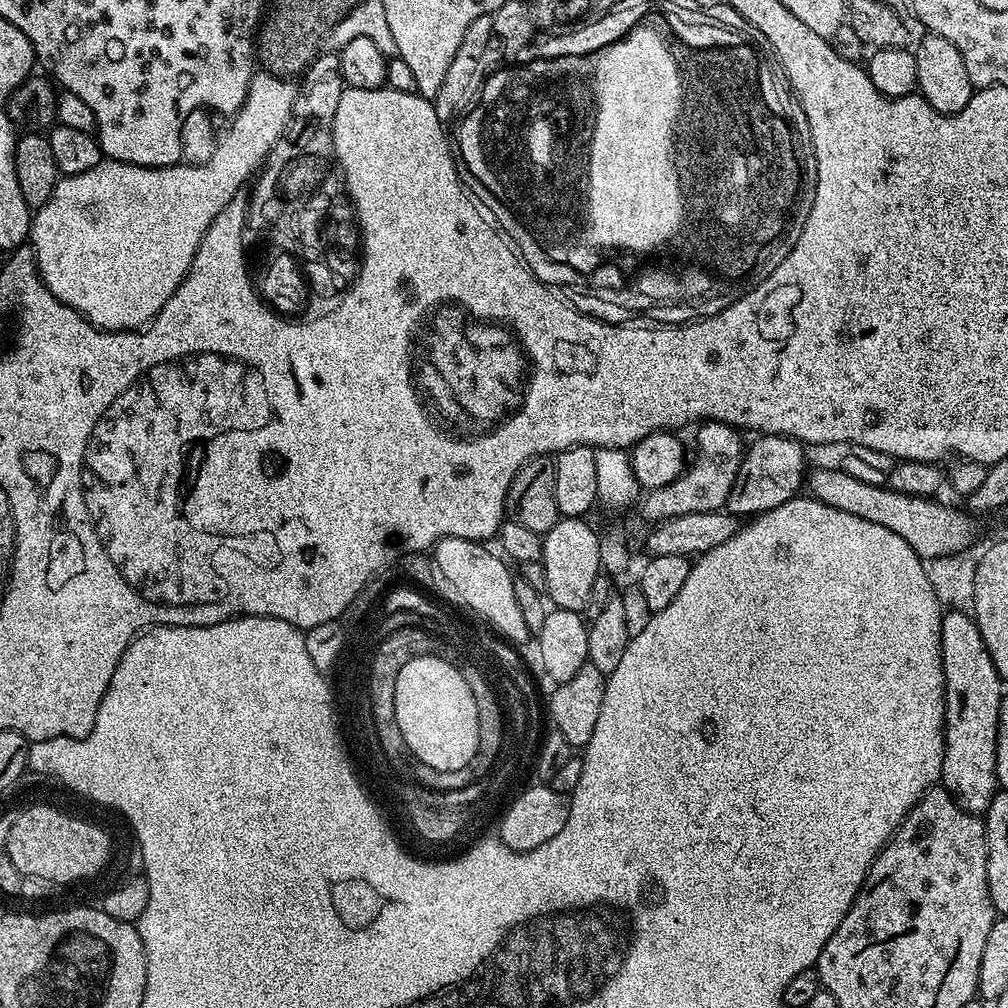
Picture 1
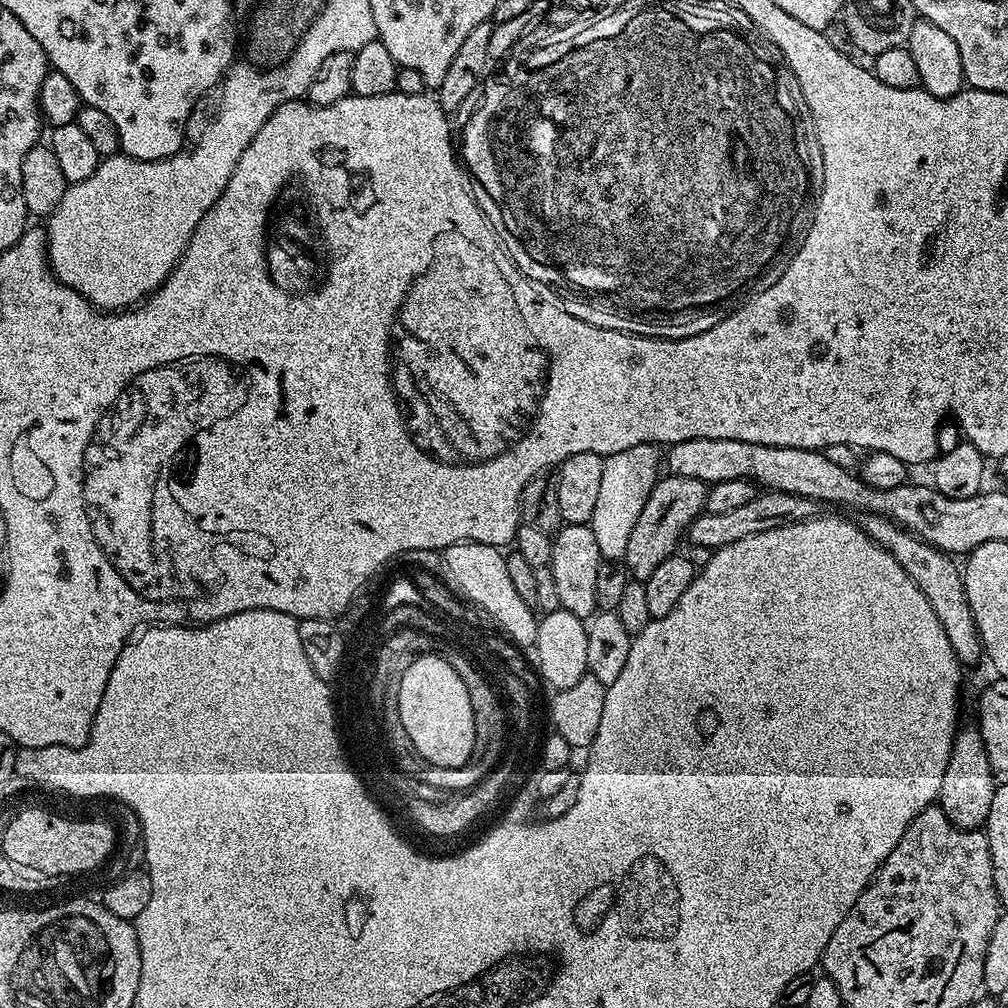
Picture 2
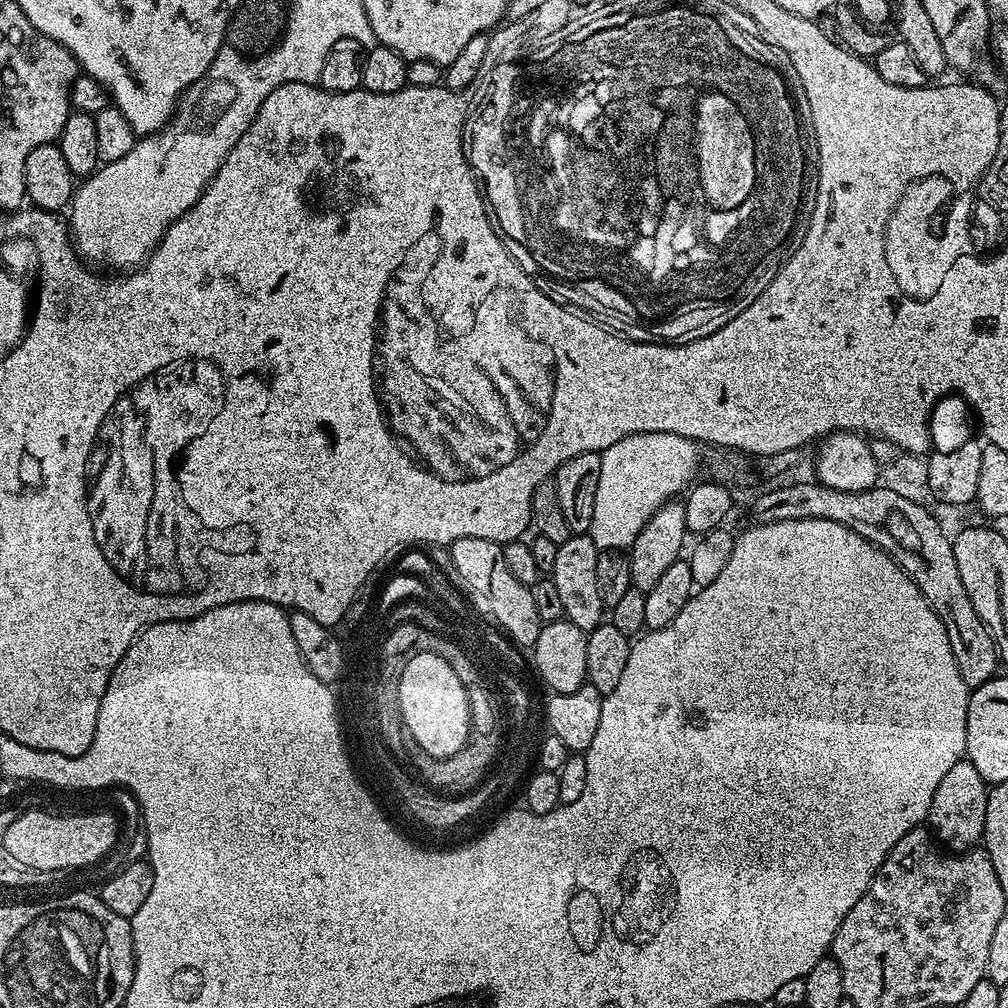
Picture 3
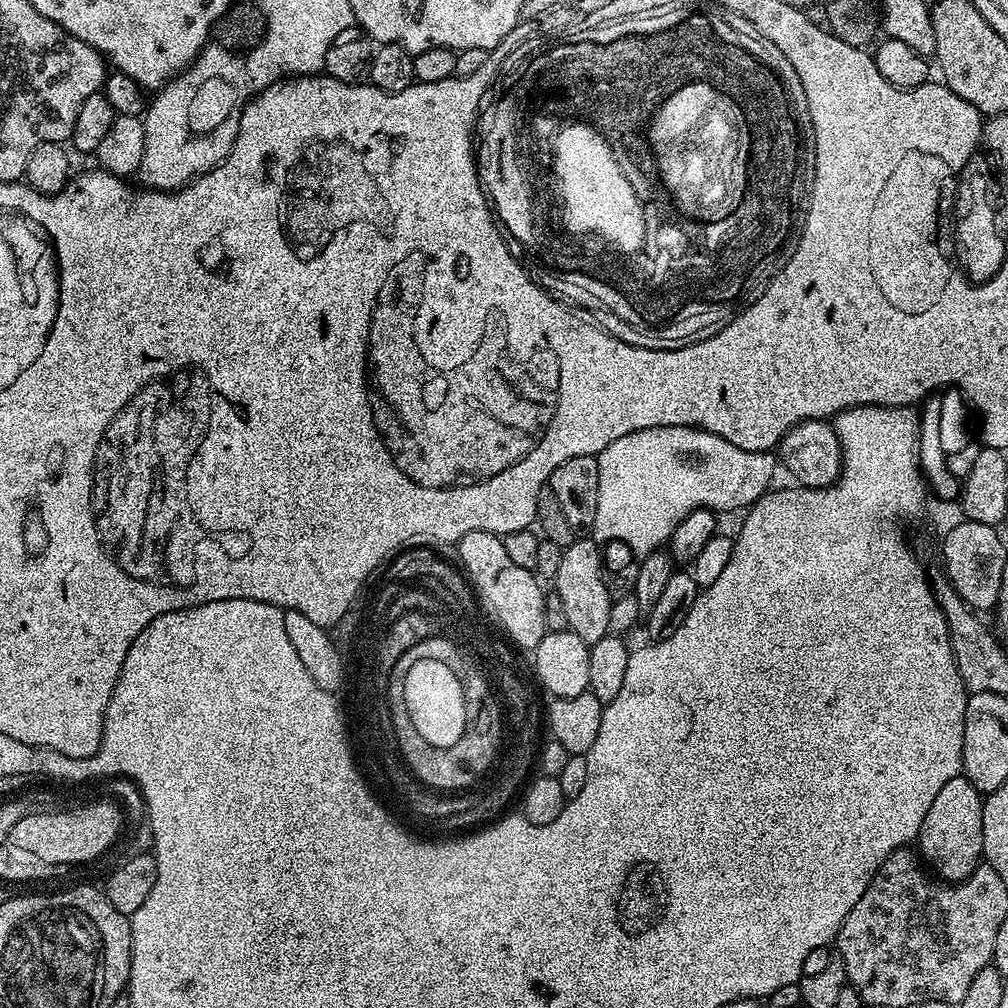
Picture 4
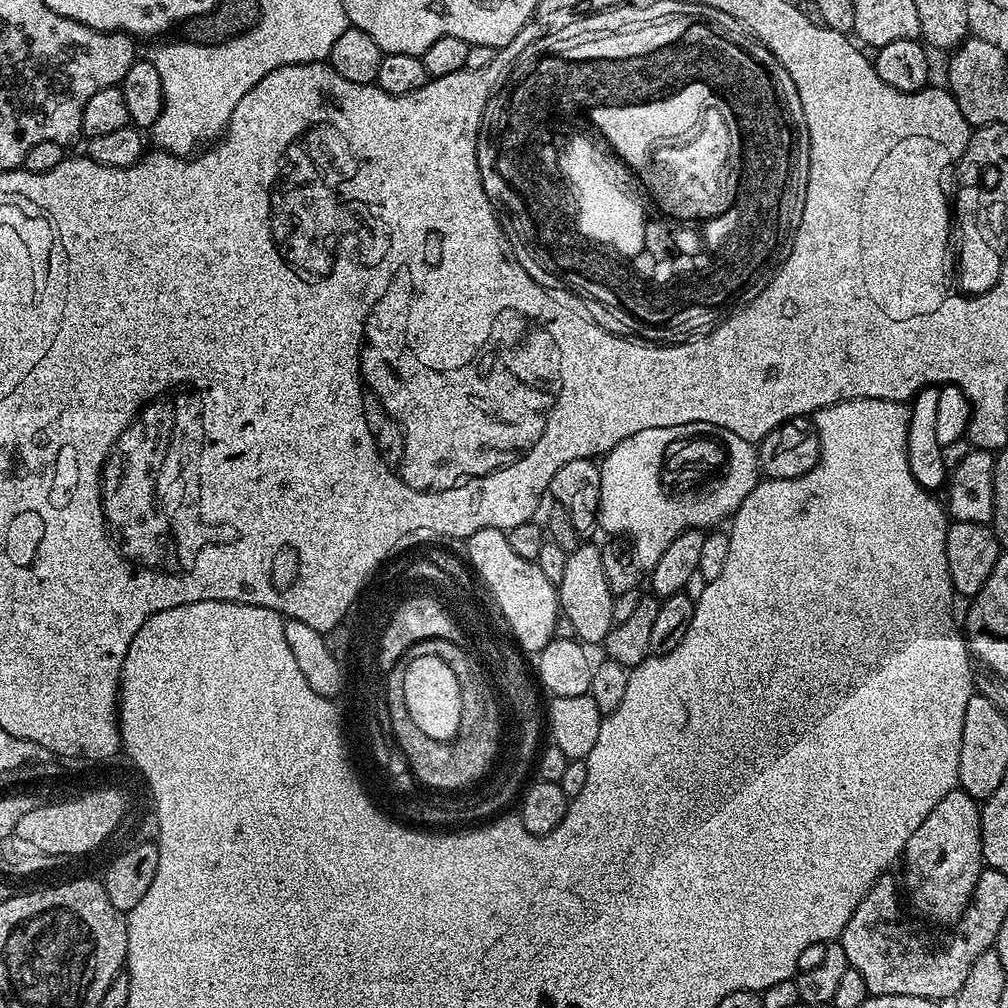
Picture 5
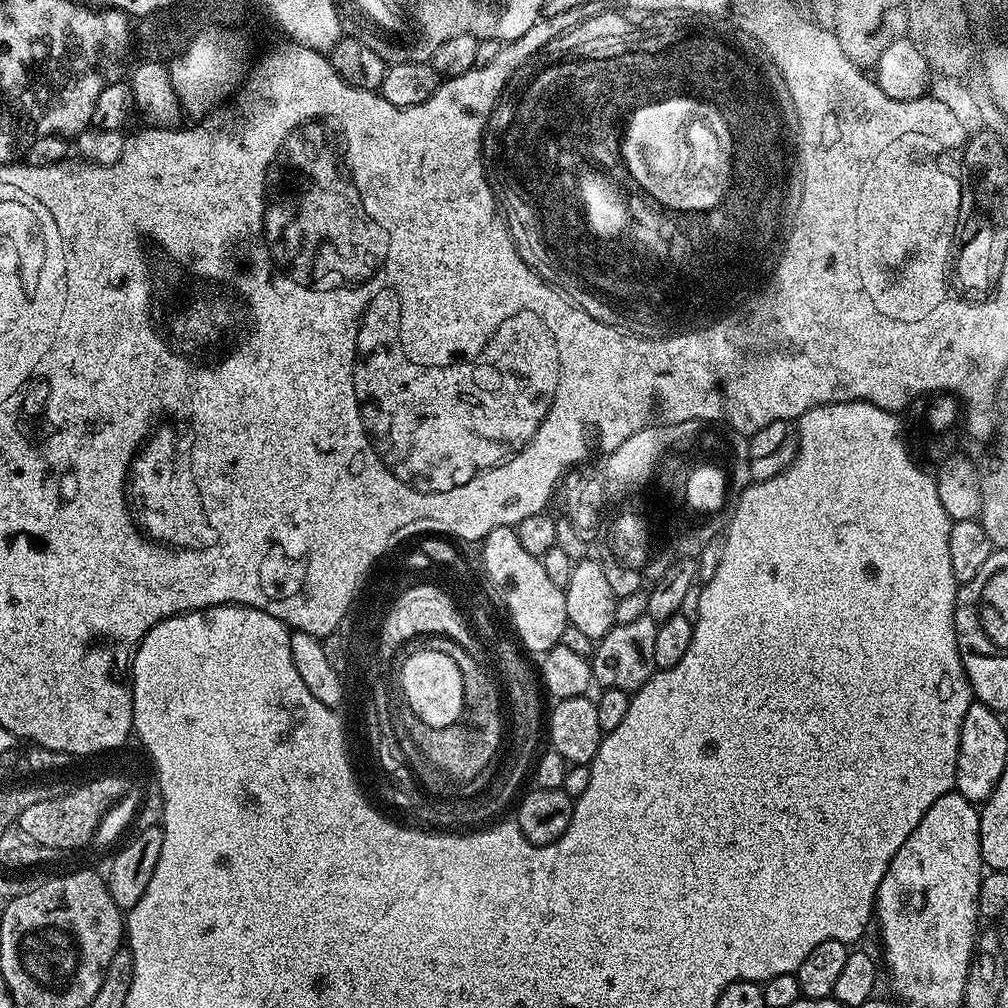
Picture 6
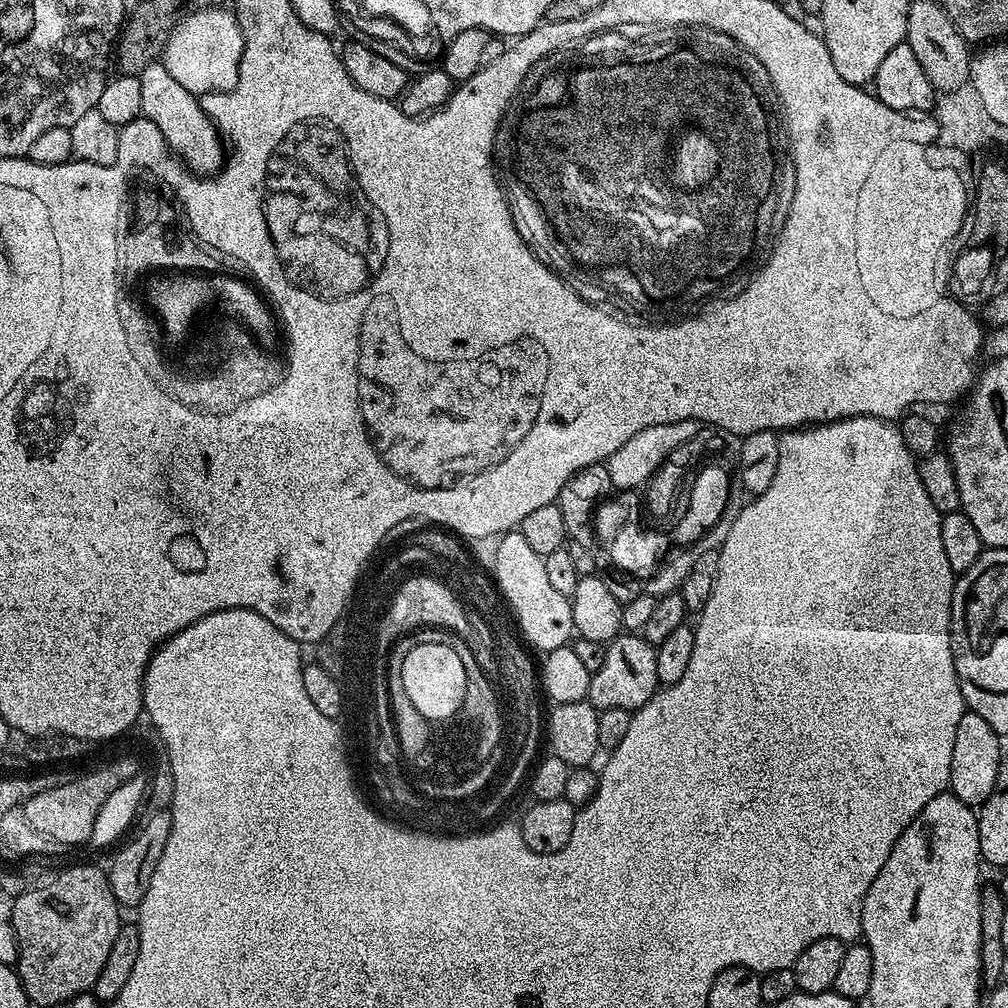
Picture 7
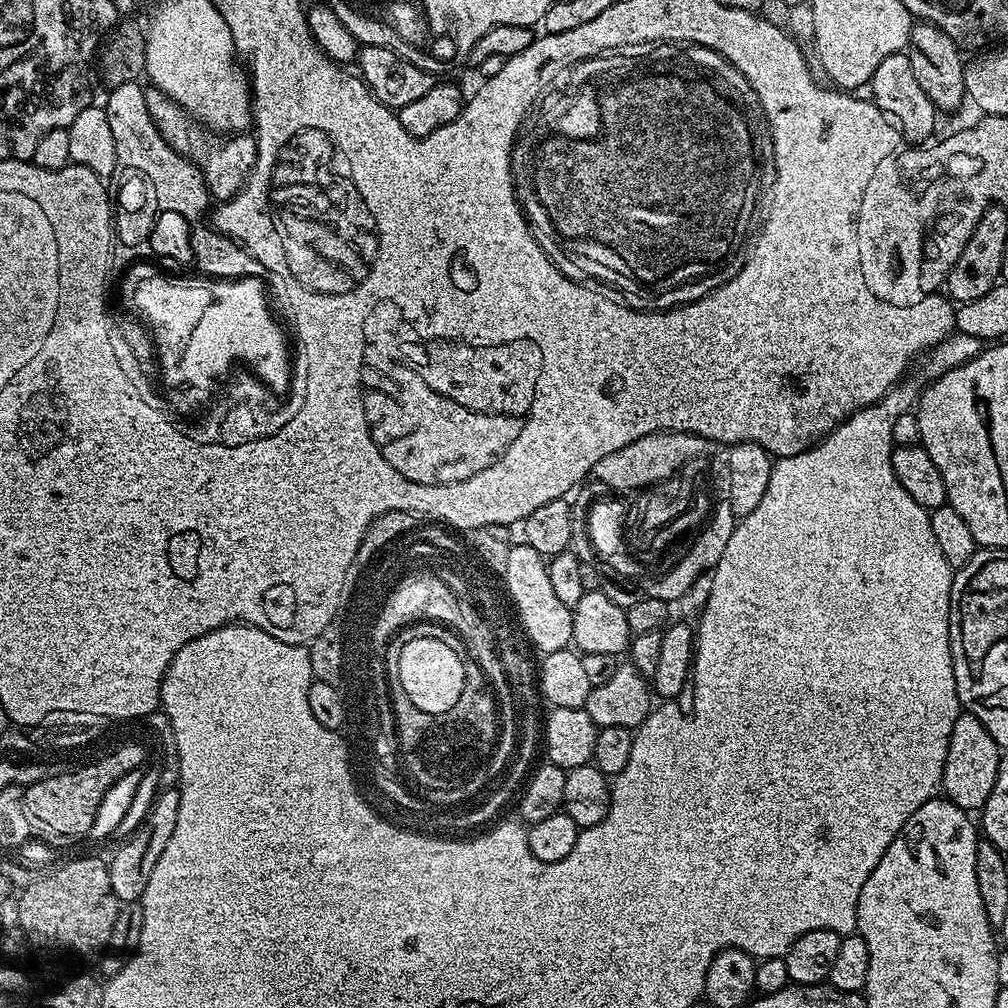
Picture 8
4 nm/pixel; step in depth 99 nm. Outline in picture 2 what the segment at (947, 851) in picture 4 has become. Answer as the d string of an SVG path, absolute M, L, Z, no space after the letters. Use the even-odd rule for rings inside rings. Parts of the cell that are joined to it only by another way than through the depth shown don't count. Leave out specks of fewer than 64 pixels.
M961 727L952 743L950 762L946 766L946 774L942 774L942 786L938 797L938 807L959 828L983 829L988 823L990 802L994 802L994 794L998 781L990 770L990 758L986 758L986 746L982 742L979 727Z

